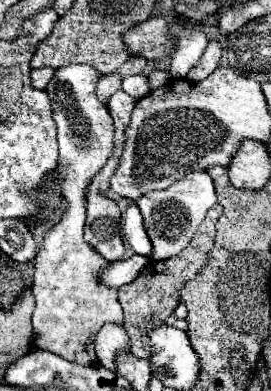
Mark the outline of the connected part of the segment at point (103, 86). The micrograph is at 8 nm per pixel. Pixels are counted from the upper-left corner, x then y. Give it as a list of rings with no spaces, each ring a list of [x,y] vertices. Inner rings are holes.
[[[106,74],[106,76],[100,76],[100,82],[98,82],[98,88],[96,88],[96,94],[98,94],[98,100],[102,104],[108,104],[110,96],[114,92],[120,90],[120,84],[122,84],[122,78],[118,74]]]

